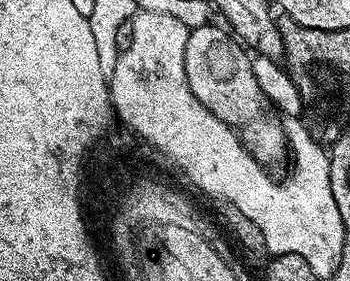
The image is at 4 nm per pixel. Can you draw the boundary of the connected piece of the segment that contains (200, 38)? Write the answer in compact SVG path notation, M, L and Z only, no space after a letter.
M209 24L188 32L186 80L190 84L190 92L194 92L194 96L198 96L206 109L218 116L218 120L239 133L240 141L258 162L280 162L290 150L284 122L270 109L258 80L254 80L249 51L223 25L220 26Z

